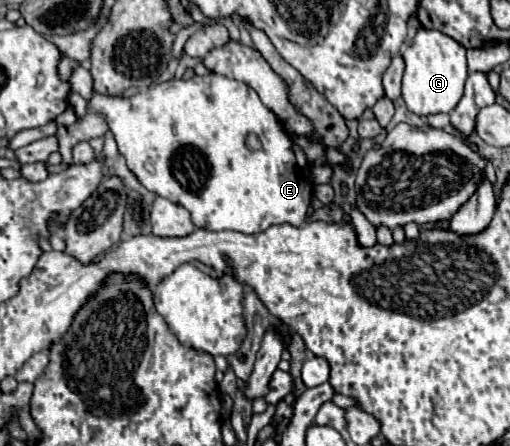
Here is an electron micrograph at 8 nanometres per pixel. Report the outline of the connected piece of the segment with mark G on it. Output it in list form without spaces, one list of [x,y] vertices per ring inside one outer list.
[[[420,27],[412,39],[412,45],[402,53],[402,57],[406,63],[402,77],[402,99],[406,107],[422,117],[434,113],[450,113],[458,105],[464,81],[468,77],[466,49],[458,45],[452,37],[446,37],[444,33]]]

